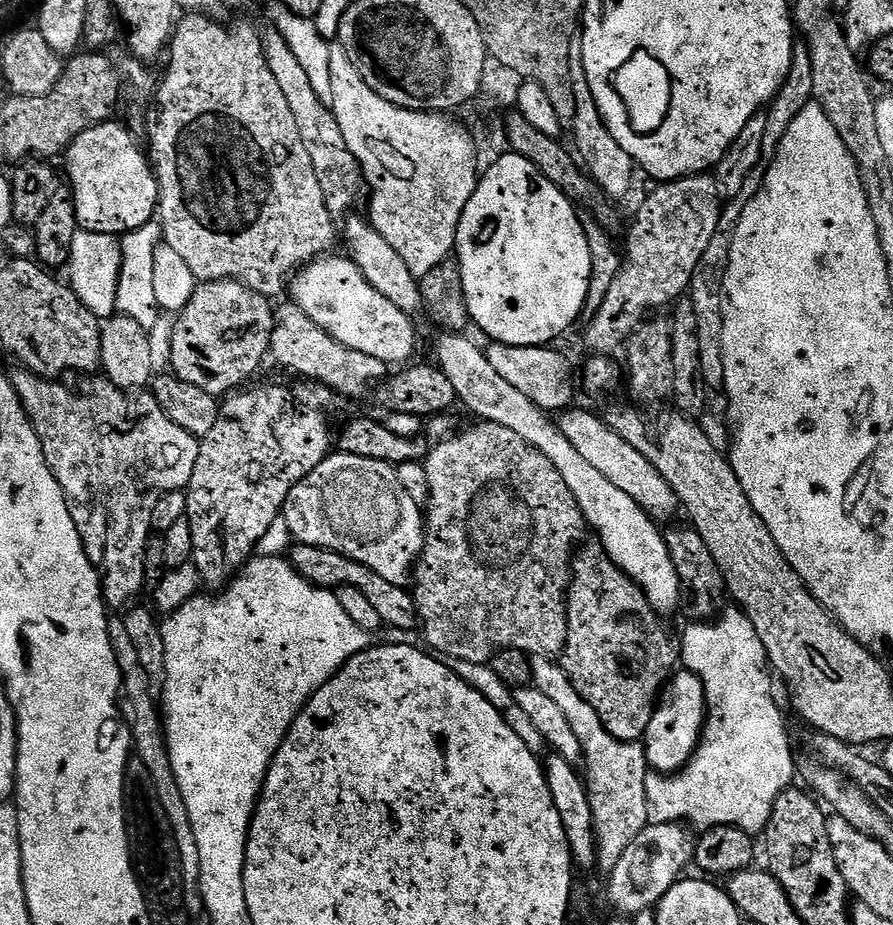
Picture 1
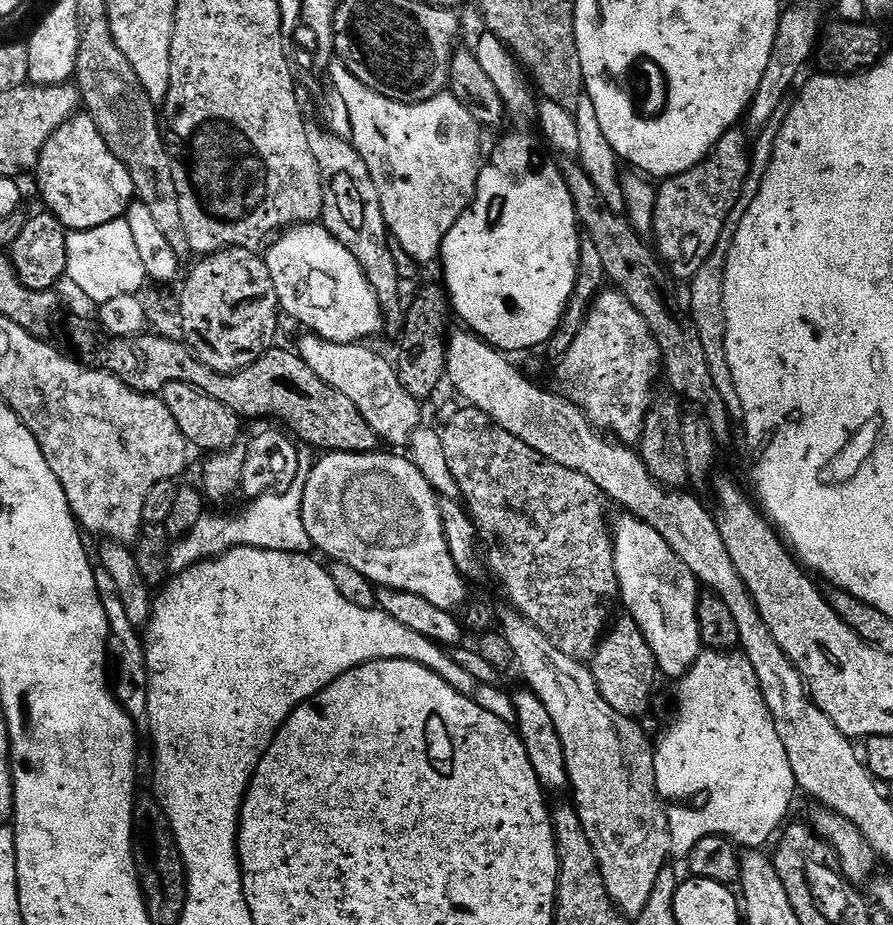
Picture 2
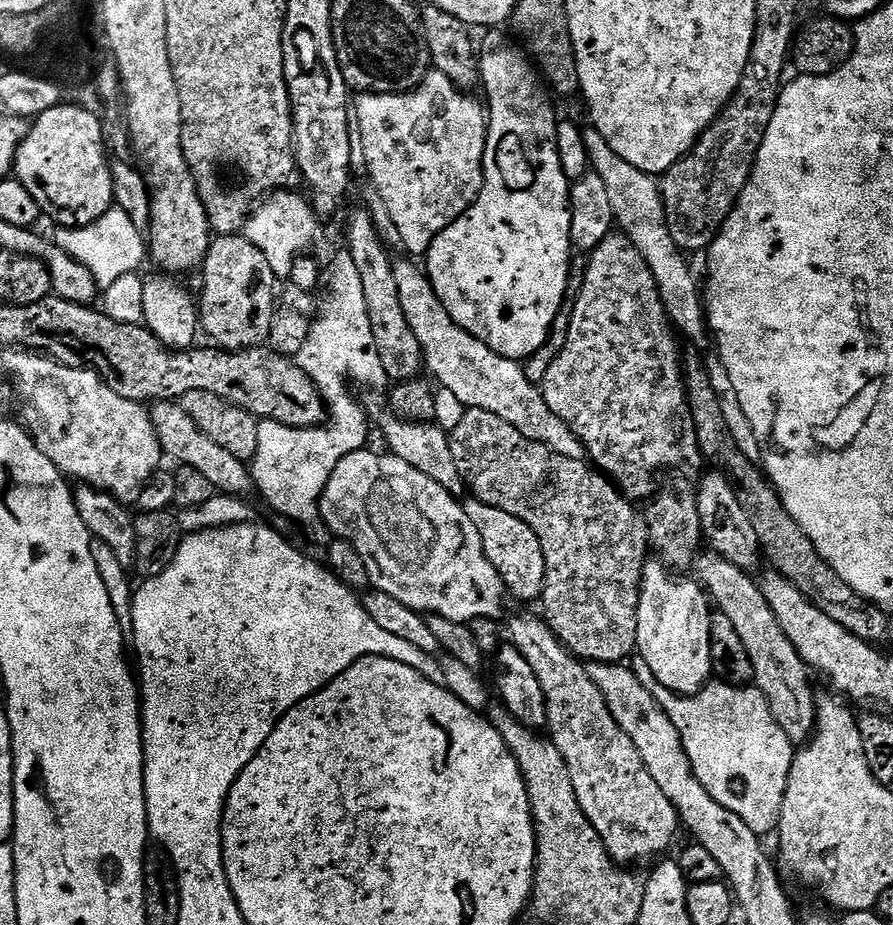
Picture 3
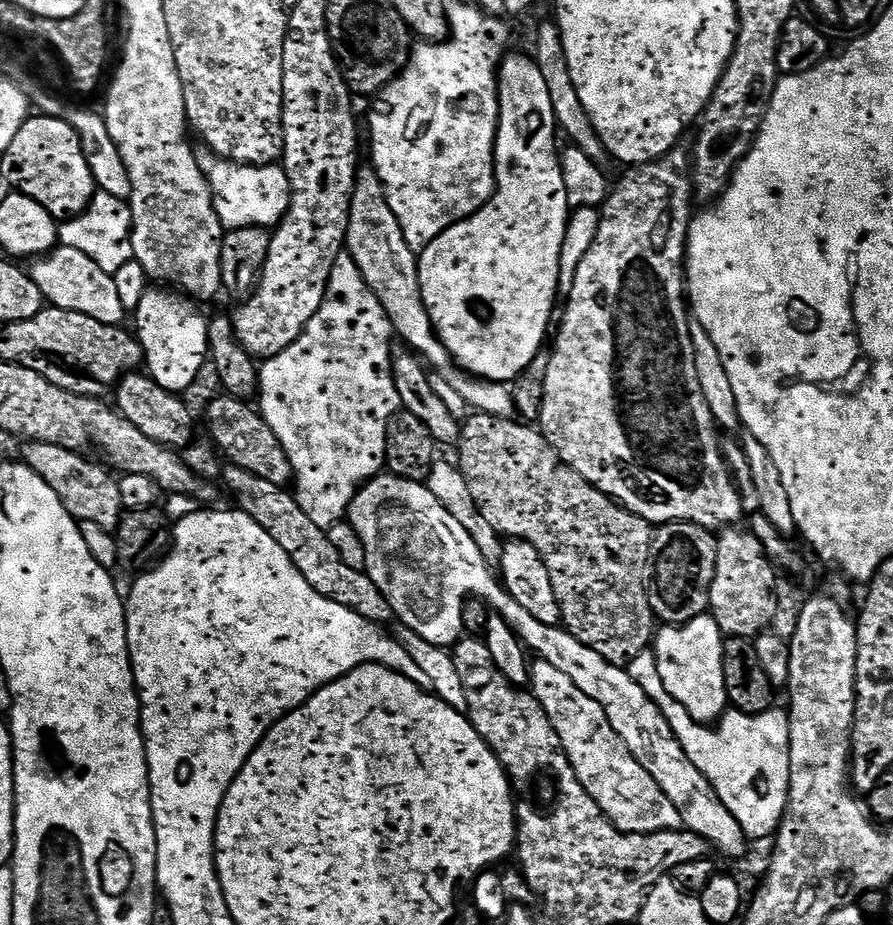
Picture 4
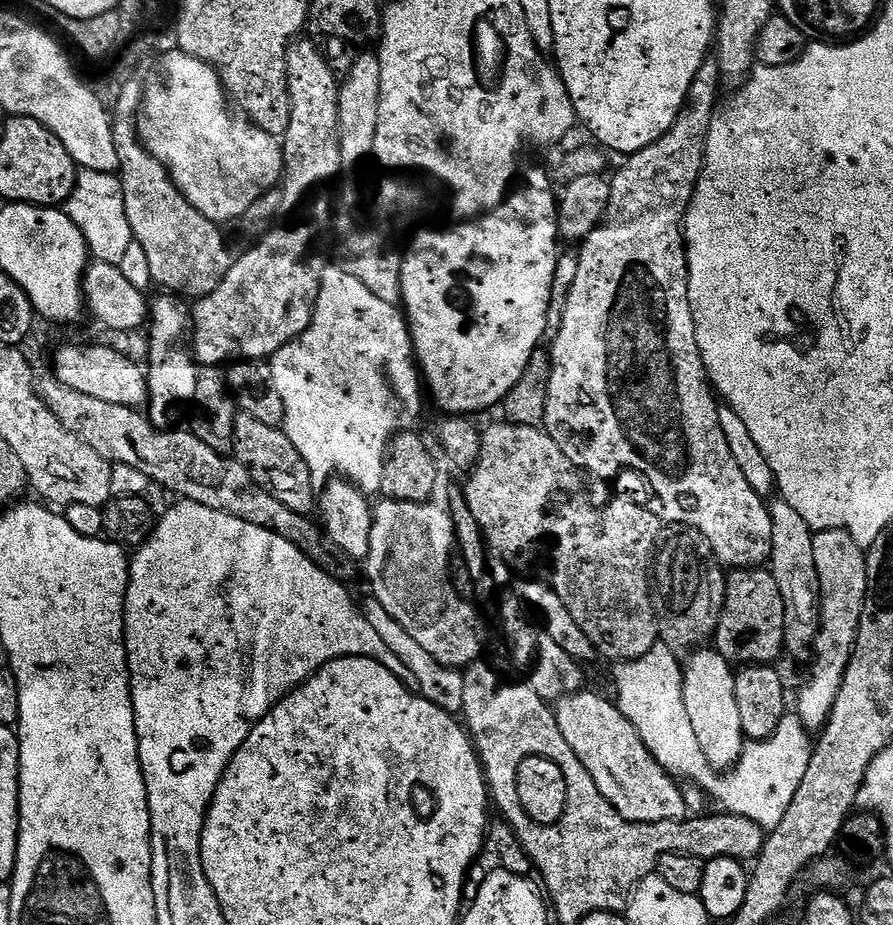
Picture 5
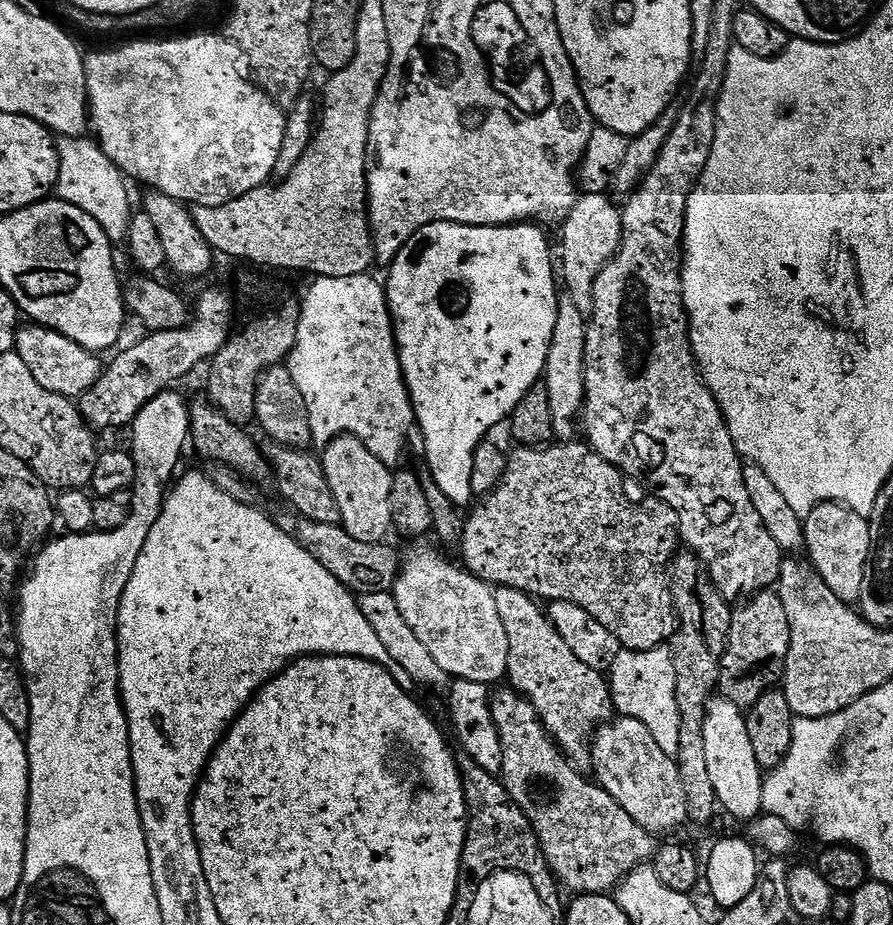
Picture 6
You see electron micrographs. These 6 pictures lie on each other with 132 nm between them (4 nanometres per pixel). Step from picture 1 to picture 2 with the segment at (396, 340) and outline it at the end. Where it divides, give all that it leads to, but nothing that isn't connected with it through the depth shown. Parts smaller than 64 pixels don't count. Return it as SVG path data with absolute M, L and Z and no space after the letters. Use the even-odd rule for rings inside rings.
M323 223L297 224L281 231L267 248L266 263L270 270L270 278L274 278L274 290L285 317L293 316L304 330L335 344L368 342L371 341L371 336L385 331L384 312L362 266L358 266L358 258L354 258L354 254L350 254L350 250L346 250L342 242L333 238Z

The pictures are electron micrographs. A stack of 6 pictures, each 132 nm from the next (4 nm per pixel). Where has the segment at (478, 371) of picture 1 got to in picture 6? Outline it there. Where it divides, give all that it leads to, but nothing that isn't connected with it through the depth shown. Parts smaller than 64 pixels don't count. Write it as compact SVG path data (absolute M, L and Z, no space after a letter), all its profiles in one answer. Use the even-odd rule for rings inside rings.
M717 695L708 703L706 722L706 767L710 783L714 785L716 803L736 820L751 822L764 812L762 790L764 776L758 758L754 758L754 746L750 742L745 713L734 702Z

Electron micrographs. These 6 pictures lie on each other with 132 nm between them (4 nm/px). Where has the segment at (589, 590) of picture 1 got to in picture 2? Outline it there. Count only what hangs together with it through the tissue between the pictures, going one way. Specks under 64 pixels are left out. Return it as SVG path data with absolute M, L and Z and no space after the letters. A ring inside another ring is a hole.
M624 614L616 625L605 631L596 651L590 657L592 677L606 702L618 710L618 714L640 718L652 704L652 687L656 684L658 669L656 659L632 617Z

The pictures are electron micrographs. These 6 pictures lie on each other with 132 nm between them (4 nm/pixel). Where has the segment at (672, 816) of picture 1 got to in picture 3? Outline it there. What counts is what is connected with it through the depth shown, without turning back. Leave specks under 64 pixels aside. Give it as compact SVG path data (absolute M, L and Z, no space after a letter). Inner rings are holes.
M633 659L630 667L638 682L654 694L670 722L678 726L690 766L710 798L738 814L738 818L757 834L765 834L771 828L773 831L780 822L780 807L786 794L794 745L786 738L786 730L774 722L774 714L770 714L770 706L760 689L709 682L701 692L683 697L662 686L644 660Z

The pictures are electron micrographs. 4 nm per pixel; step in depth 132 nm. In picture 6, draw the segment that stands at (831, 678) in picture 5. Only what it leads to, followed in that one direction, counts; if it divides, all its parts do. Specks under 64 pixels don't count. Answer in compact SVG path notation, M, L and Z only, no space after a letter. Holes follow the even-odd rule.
M819 504L812 513L803 517L804 522L804 548L808 552L807 559L813 568L822 578L822 582L826 582L826 586L830 586L830 590L834 590L834 594L838 594L838 598L842 598L842 602L855 605L862 594L862 578L866 578L866 562L870 554L870 523L865 517L858 515L854 510L850 510L845 504Z

